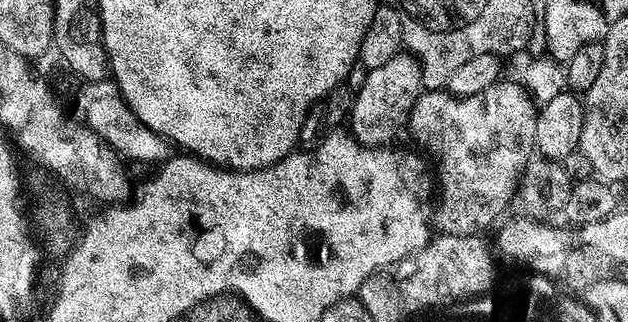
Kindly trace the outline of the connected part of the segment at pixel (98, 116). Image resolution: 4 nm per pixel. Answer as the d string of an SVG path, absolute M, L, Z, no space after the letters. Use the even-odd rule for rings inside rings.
M104 78L99 83L83 82L81 86L78 91L78 111L82 114L81 122L97 134L107 148L127 160L143 159L146 163L154 163L153 165L161 164L170 158L172 154L170 140L150 131L130 112L130 106L122 100L118 86L113 81Z

